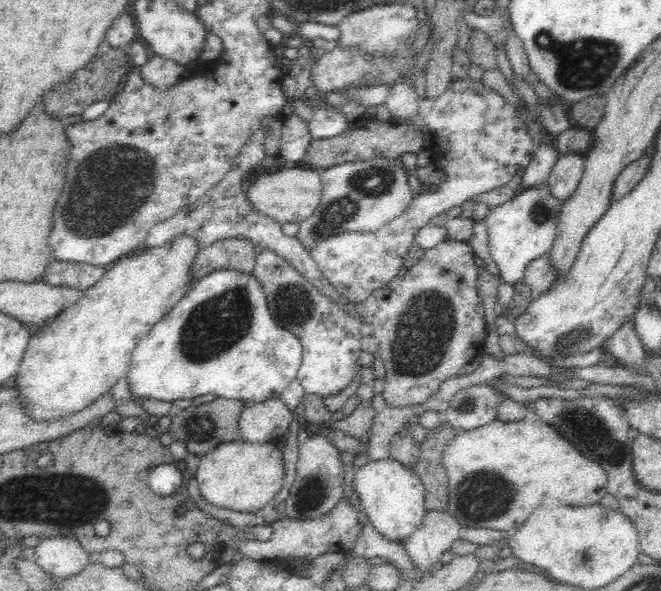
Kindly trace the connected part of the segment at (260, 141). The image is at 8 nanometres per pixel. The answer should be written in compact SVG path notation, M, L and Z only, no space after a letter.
M260 128L248 139L240 151L239 155L233 161L230 170L225 177L214 187L212 187L206 195L201 199L179 210L174 218L170 218L166 222L156 224L154 228L145 236L146 247L159 247L170 244L175 238L186 235L196 239L198 248L210 246L217 240L229 238L250 239L250 243L257 250L270 249L282 259L288 261L298 272L304 275L316 288L322 291L322 294L333 298L336 302L341 302L348 306L348 299L343 297L334 290L334 287L323 277L320 269L316 266L311 254L302 246L302 243L295 237L286 235L281 230L280 224L273 219L256 211L252 204L248 204L246 193L242 191L242 177L250 170L256 168L266 157L266 129Z

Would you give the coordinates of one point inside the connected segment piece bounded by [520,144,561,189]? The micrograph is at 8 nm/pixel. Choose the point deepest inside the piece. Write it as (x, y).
(537, 172)

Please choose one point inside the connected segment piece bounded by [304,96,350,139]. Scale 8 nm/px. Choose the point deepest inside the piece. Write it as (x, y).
(327, 122)

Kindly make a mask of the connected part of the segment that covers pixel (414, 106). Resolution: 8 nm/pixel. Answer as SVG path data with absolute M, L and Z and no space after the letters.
M396 84L388 98L386 98L385 108L392 114L395 120L411 120L412 123L420 123L420 102L417 91L408 84Z

